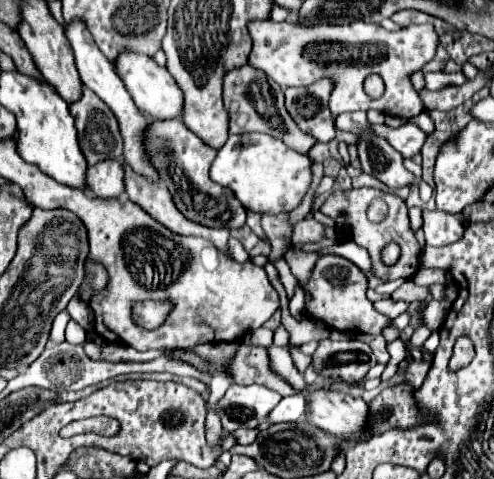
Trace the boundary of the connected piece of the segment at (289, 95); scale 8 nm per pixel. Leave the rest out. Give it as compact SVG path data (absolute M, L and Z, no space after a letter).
M320 80L310 88L286 88L286 110L298 128L318 142L330 142L336 136L334 116L328 110L330 80Z

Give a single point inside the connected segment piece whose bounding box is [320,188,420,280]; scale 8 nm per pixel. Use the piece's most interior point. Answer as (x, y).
(348, 209)

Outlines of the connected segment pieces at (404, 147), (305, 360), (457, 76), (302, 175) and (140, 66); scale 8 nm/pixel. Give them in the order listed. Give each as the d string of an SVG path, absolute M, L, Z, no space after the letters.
M372 124L370 132L376 132L376 136L380 136L388 144L392 144L404 158L412 158L414 154L418 154L426 142L426 134L414 124L404 124L400 128Z
M292 346L292 350L290 350L290 354L292 354L292 360L294 360L294 366L298 368L298 372L304 372L308 366L310 366L310 356L306 356L306 354L302 354L296 346Z
M424 72L424 80L426 89L431 91L441 90L448 86L460 86L467 81L464 72L447 74L445 72Z
M268 134L228 136L228 142L218 150L218 156L212 162L210 178L220 186L234 190L246 210L258 214L292 212L312 184L312 160L308 154L288 148L282 140Z
M124 52L122 58L116 62L116 72L122 78L126 90L130 92L134 104L138 110L152 120L174 120L182 118L182 108L184 108L184 96L170 72L162 66L158 66L152 58L136 54L136 52Z

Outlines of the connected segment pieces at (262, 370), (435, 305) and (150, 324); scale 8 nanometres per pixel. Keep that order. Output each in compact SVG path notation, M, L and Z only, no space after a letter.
M240 344L230 370L232 370L236 384L262 384L262 386L276 390L282 396L296 394L294 388L290 388L284 380L280 380L270 370L268 354L266 354L266 348L262 346L242 346Z
M430 300L424 310L424 323L433 332L441 328L452 304L447 301Z
M142 300L132 308L132 320L146 330L156 330L170 314L170 300Z

